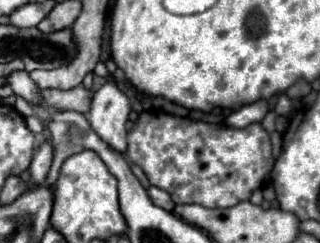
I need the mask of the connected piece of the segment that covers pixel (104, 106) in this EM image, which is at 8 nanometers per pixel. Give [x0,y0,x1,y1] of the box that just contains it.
[88,78,132,154]

